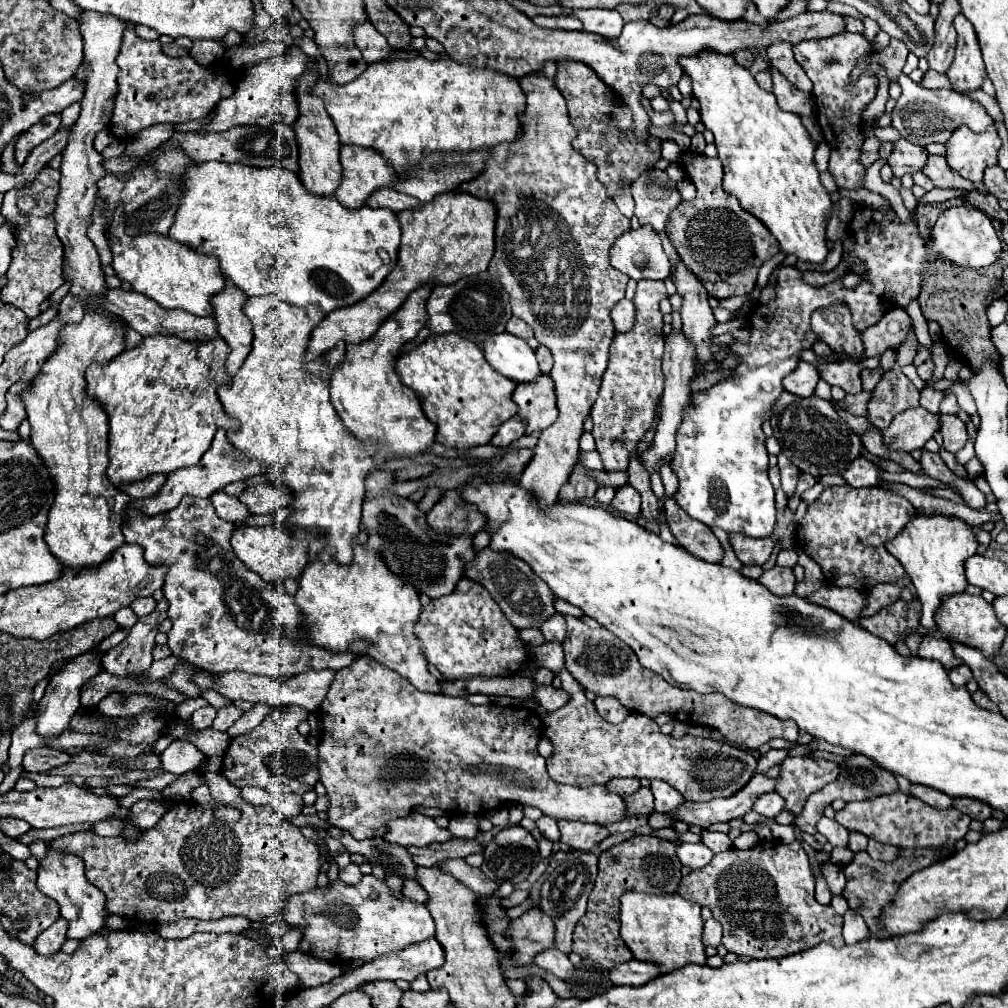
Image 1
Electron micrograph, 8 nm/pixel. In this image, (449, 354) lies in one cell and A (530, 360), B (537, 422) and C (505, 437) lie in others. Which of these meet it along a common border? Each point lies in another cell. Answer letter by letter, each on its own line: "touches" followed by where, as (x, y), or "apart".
A: touches (495, 369)
B: touches (513, 399)
C: touches (500, 425)

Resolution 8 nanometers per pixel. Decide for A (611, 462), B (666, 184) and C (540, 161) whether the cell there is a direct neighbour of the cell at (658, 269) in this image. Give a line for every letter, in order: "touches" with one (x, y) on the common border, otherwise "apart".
A: touches (651, 279)
B: touches (651, 227)
C: touches (609, 256)

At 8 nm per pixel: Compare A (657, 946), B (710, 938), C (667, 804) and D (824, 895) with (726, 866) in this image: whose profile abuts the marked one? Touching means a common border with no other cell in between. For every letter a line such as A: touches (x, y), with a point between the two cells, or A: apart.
A: touches (688, 899)
B: touches (721, 927)
C: apart
D: touches (815, 896)

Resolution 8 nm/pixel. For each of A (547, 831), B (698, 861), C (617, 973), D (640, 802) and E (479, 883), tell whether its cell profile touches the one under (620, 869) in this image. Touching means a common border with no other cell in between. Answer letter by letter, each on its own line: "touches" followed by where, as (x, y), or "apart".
A: apart
B: touches (677, 855)
C: touches (621, 963)
D: apart
E: apart

